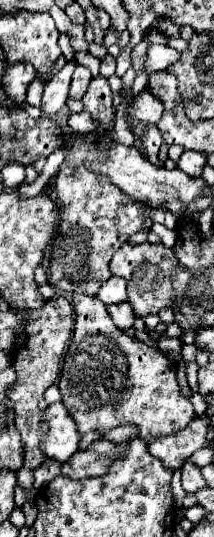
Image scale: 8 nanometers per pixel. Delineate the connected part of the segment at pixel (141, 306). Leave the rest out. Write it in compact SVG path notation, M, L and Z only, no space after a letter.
M123 243L111 257L111 273L127 279L129 303L141 319L145 315L155 315L161 307L173 307L171 297L175 295L171 289L171 269L175 269L175 253L171 253L171 249L165 245Z

